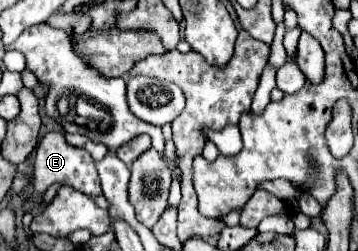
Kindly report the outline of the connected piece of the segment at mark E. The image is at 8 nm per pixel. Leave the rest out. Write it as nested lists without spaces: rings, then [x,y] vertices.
[[[49,132],[41,138],[37,150],[35,150],[35,170],[33,170],[33,186],[35,194],[43,194],[51,184],[67,184],[73,186],[89,196],[101,196],[101,184],[99,184],[99,174],[95,168],[95,160],[83,150],[69,146],[63,138],[61,132]]]

